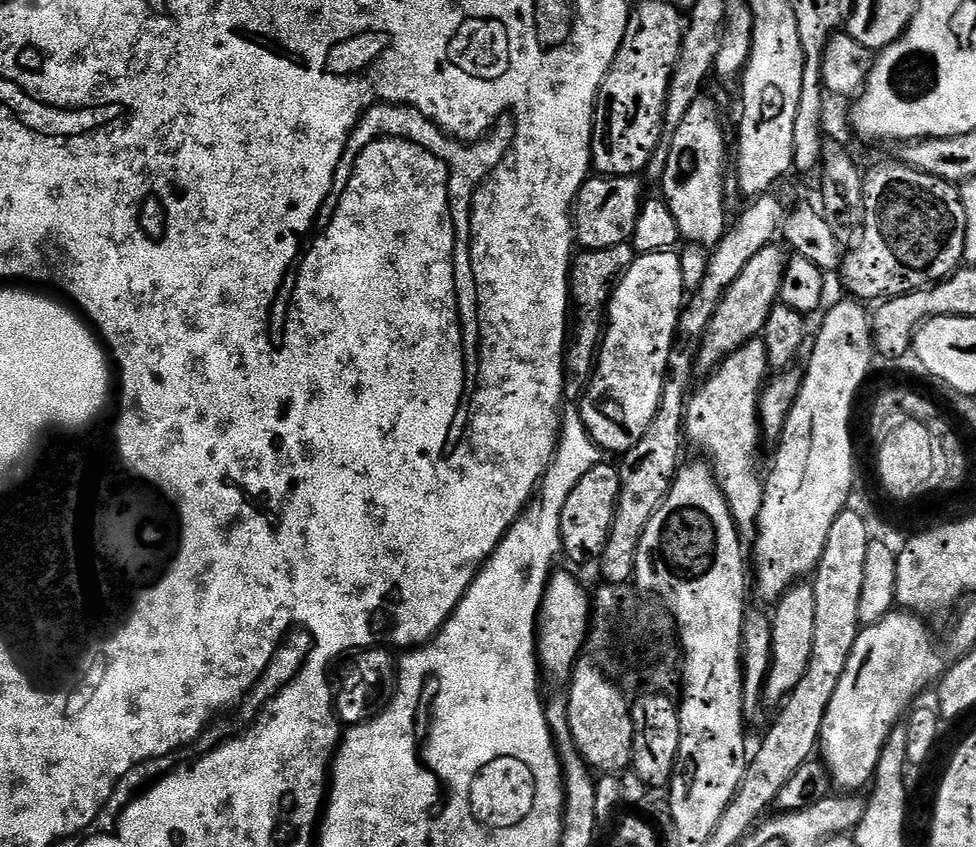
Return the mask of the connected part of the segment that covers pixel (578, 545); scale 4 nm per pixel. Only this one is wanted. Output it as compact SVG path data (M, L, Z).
M602 462L594 466L570 490L570 498L566 498L566 506L562 506L562 526L560 527L560 546L563 555L569 556L576 564L584 564L588 556L599 557L604 542L610 532L610 526L616 513L616 502L620 493L620 470L615 463Z

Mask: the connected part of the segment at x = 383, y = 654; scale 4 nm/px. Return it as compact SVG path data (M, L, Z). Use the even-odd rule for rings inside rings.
M387 647L362 648L345 655L331 669L332 708L341 725L365 724L388 705L396 691L397 661ZM337 667L337 668L336 668Z

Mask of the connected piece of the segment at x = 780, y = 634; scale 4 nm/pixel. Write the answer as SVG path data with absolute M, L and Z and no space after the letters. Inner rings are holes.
M801 582L795 588L776 601L771 613L772 621L772 661L768 663L768 677L764 680L762 700L774 706L780 706L784 700L802 682L806 666L810 666L810 654L814 650L814 590Z

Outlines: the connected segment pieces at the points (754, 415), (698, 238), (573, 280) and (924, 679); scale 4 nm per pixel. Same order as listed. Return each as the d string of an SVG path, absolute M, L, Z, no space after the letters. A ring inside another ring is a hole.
M763 339L749 340L736 352L731 352L700 389L691 393L684 410L684 436L705 452L712 475L720 484L728 509L736 519L741 537L748 538L756 531L756 519L762 510L764 480L759 476L756 461L760 439L760 394L769 375L770 365Z
M701 98L693 102L690 106L690 110L686 110L686 118L682 118L682 122L678 122L676 128L671 129L670 136L672 141L666 144L668 150L668 161L664 167L664 175L662 177L662 183L664 183L664 192L662 192L662 198L670 206L670 214L674 214L674 222L678 224L678 230L680 231L681 241L689 244L700 244L701 247L711 250L716 247L716 244L720 239L724 237L726 231L726 220L724 224L724 171L729 171L730 168L730 140L724 137L724 128L720 125L720 116L716 113L716 104L712 100L707 98Z
M631 243L610 246L606 250L580 250L572 257L570 269L570 335L566 340L564 354L564 400L568 402L579 401L583 396L588 381L594 371L594 361L598 355L599 342L602 338L602 323L606 318L608 298L617 280L623 276L624 271L633 264L637 258L637 251Z
M893 610L877 624L861 627L854 650L850 650L850 662L846 662L846 670L842 670L842 682L838 682L838 690L834 690L834 698L830 698L830 706L822 722L818 749L829 781L845 793L855 793L860 790L856 788L864 783L867 785L875 777L878 758L888 735L901 723L906 710L917 703L916 695L923 688L931 689L946 671L944 656L936 649L923 623L925 621L919 615L907 610Z

